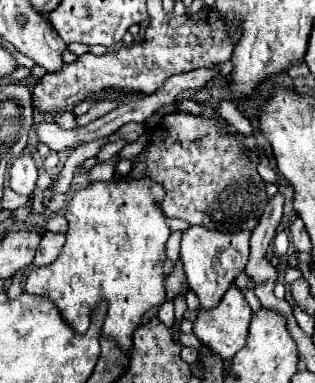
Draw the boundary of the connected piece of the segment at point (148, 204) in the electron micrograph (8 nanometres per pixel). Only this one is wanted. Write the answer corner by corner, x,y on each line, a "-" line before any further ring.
115,175
111,181
93,181
79,189
65,209
69,227
63,251
55,263
31,271
25,283
27,293
53,299
77,333
87,331
91,311
105,299
109,311
103,335
129,349
143,313
165,301
163,261
171,229
159,205
163,197
165,189
147,177
127,181

